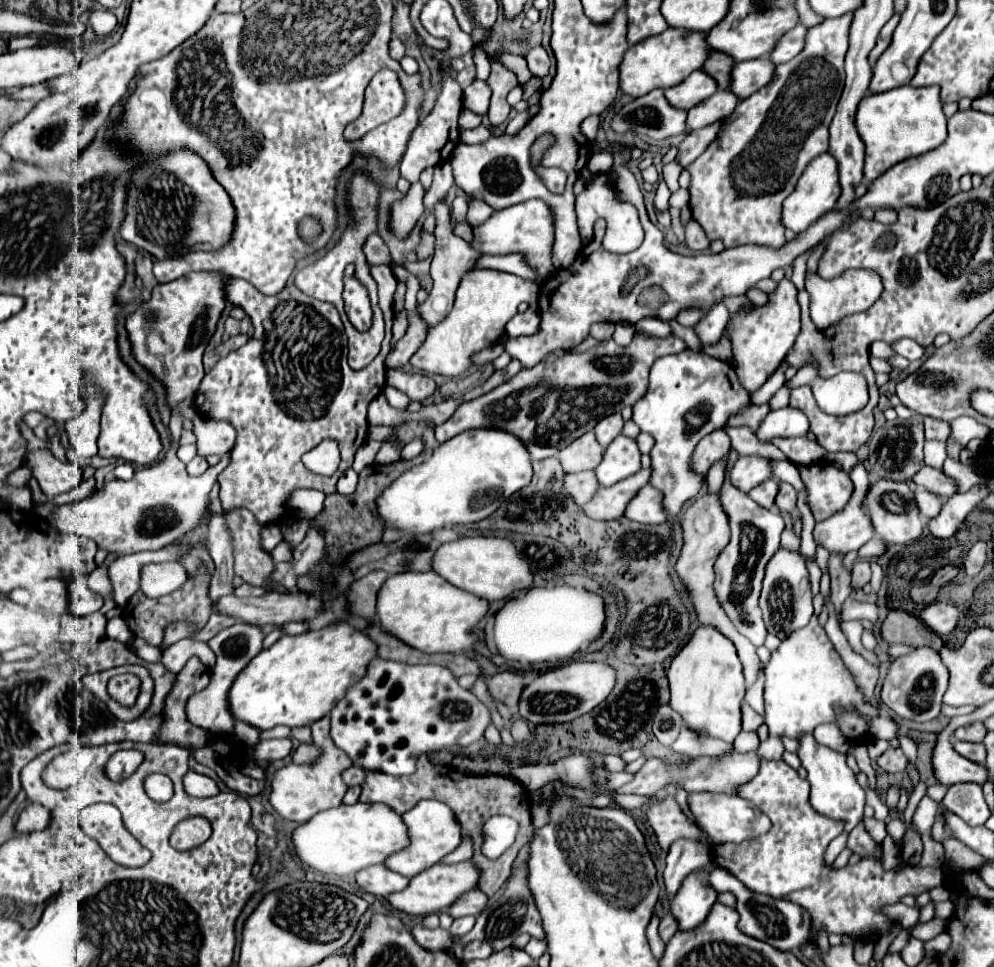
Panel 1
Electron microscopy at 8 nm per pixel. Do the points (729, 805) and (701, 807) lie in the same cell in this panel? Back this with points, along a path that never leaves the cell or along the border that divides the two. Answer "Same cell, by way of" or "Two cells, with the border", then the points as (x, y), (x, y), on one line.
Same cell, by way of (715, 809)

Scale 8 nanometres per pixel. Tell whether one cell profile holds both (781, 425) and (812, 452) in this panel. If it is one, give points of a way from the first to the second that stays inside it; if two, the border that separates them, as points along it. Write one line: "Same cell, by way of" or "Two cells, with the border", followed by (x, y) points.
Two cells, with the border (768, 443), (768, 441), (772, 440), (774, 437), (806, 437)

